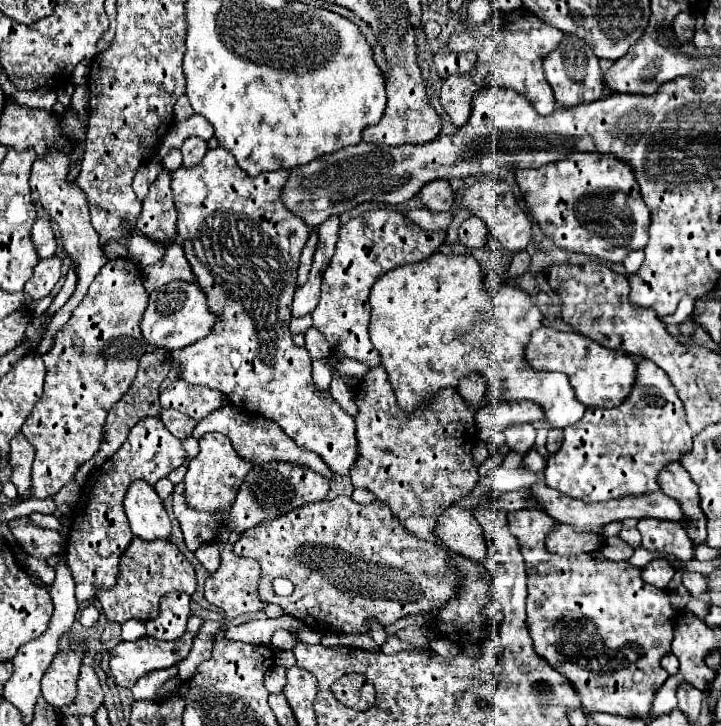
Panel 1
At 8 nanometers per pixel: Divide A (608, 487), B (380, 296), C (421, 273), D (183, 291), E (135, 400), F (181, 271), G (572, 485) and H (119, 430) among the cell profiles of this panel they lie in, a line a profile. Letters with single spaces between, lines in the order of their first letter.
A G
B C
D
E H
F

